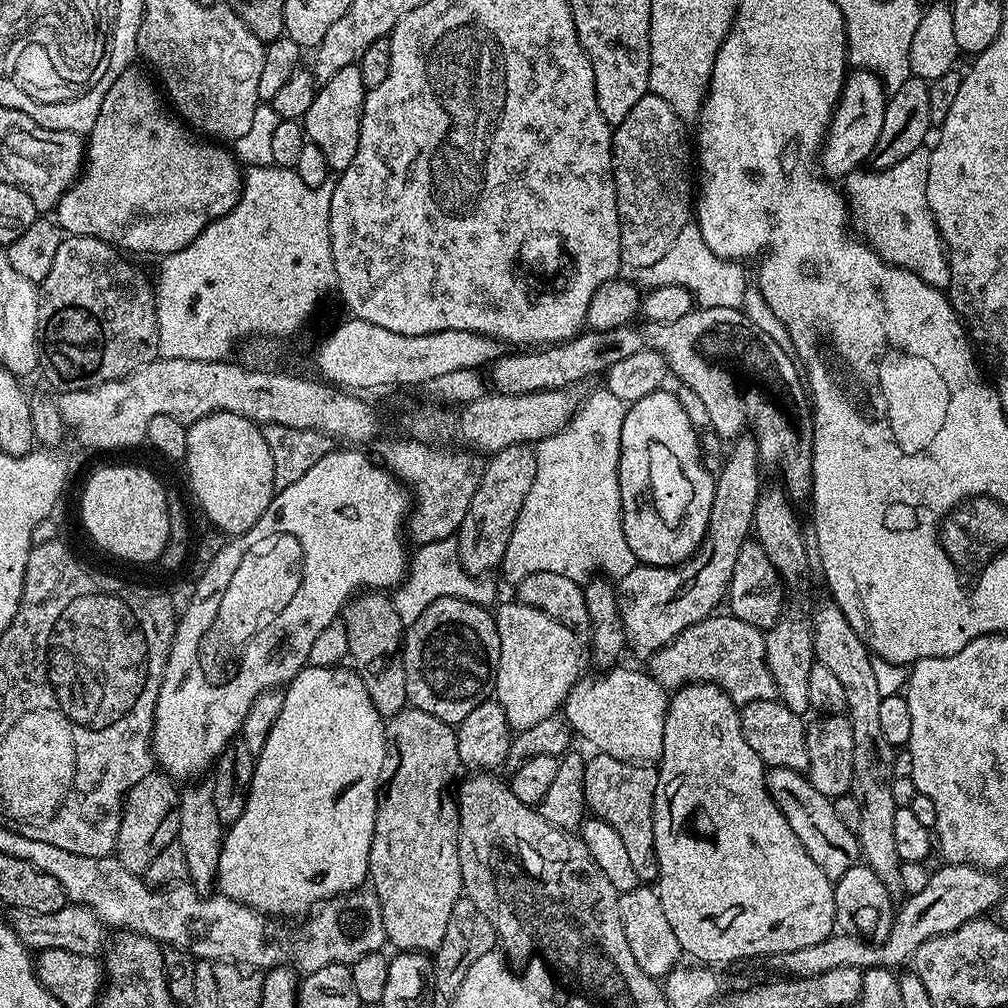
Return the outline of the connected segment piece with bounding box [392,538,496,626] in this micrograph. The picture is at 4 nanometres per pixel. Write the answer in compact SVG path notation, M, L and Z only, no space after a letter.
M455 539L421 544L415 551L411 553L408 570L402 583L395 589L392 596L394 610L398 610L398 618L402 618L404 625L413 624L424 613L426 606L438 602L438 598L453 596L475 604L491 605L491 600L496 596L495 582L492 578L471 576L466 571L458 558Z

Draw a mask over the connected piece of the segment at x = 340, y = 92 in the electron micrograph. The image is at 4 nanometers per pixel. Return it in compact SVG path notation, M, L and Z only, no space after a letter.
M354 64L342 66L334 78L317 87L314 102L310 102L310 110L306 110L304 115L302 123L307 143L322 150L322 158L326 158L333 173L344 172L346 166L354 162L354 153L358 150L358 134L362 130L365 91L360 67Z

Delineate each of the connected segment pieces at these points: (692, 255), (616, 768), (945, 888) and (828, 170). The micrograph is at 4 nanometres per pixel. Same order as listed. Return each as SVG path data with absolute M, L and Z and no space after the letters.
M694 222L682 226L678 238L670 245L670 250L654 266L639 269L639 283L645 289L660 286L682 286L701 308L739 308L743 309L744 295L748 292L748 280L744 277L743 263L734 260L723 260L706 242L702 242L702 234Z
M596 752L585 759L586 774L584 775L584 793L588 803L588 812L595 819L610 822L614 830L626 845L626 851L634 871L642 882L652 882L660 875L658 870L658 854L654 850L654 794L658 786L658 771L652 764L631 764L618 758L610 758L610 754Z
M945 863L944 868L940 868L937 872L933 871L929 875L926 887L919 894L908 896L903 904L895 911L892 917L892 929L890 934L882 941L869 942L859 935L848 934L852 936L840 936L841 934L833 934L827 936L822 942L817 942L814 946L802 946L802 950L786 950L782 954L770 954L763 957L762 964L765 964L770 971L776 972L772 974L785 974L790 978L803 978L806 976L817 976L826 970L832 970L838 966L850 966L851 968L859 968L867 970L869 968L891 968L899 969L899 964L904 964L913 959L918 950L918 946L922 946L924 942L935 936L946 934L950 930L958 930L958 926L962 926L966 922L983 917L990 908L995 909L1000 901L1005 899L1004 884L999 880L995 871L986 868L975 868L969 864L949 864Z
M856 70L845 79L840 101L832 114L832 125L828 128L828 135L818 156L818 164L825 177L843 178L848 173L857 171L863 165L860 163L871 157L882 130L885 101L886 89L876 73Z

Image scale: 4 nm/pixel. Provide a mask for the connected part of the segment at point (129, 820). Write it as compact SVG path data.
M154 770L146 774L142 782L138 782L128 791L128 795L124 798L124 813L120 816L114 853L116 860L122 862L126 870L142 874L148 869L150 862L154 862L154 858L161 850L166 850L166 846L177 843L180 834L180 794L181 789L177 783L162 770Z

